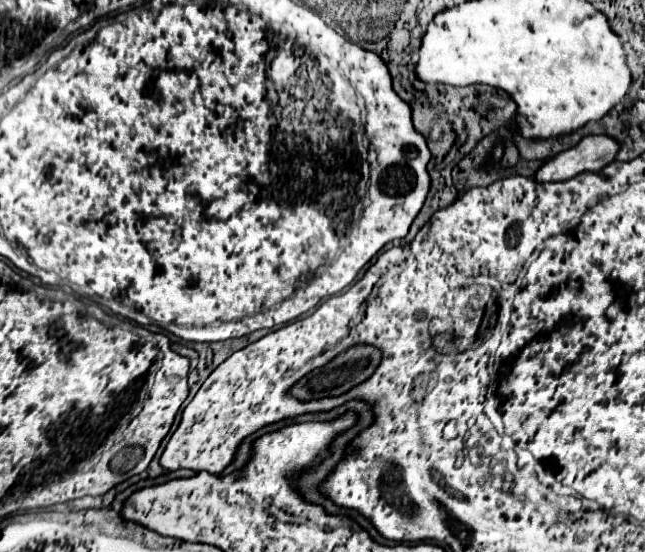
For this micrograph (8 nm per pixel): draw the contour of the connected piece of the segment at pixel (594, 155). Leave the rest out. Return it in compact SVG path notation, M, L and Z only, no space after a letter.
M585 136L577 146L545 162L535 174L535 180L567 180L585 170L601 170L615 160L619 148L621 144L611 136Z

